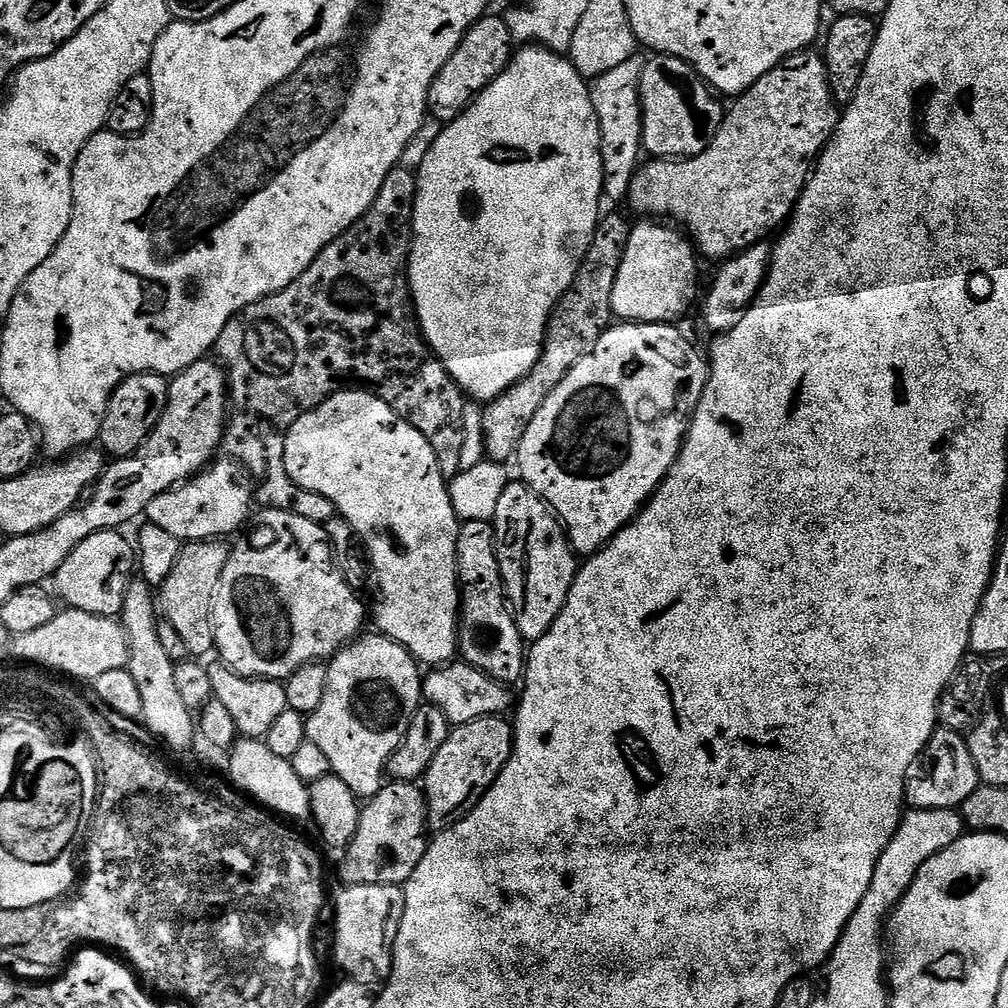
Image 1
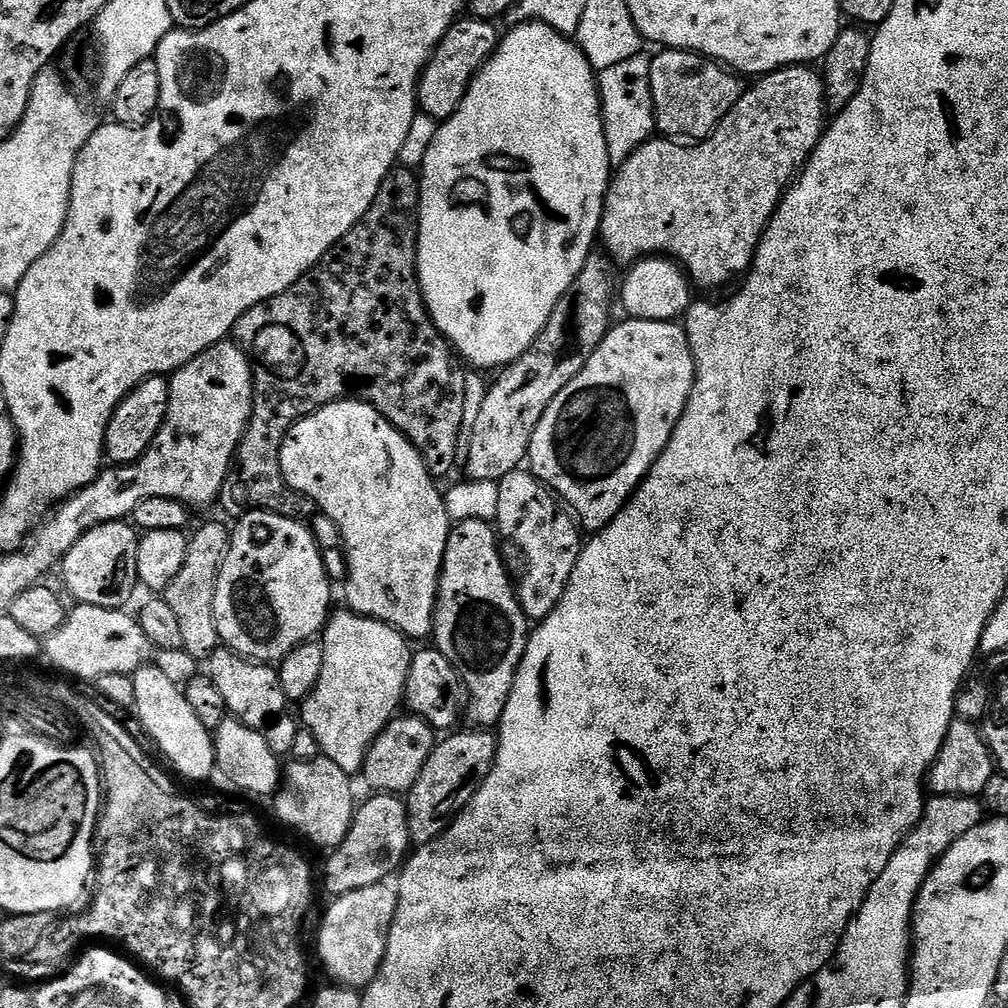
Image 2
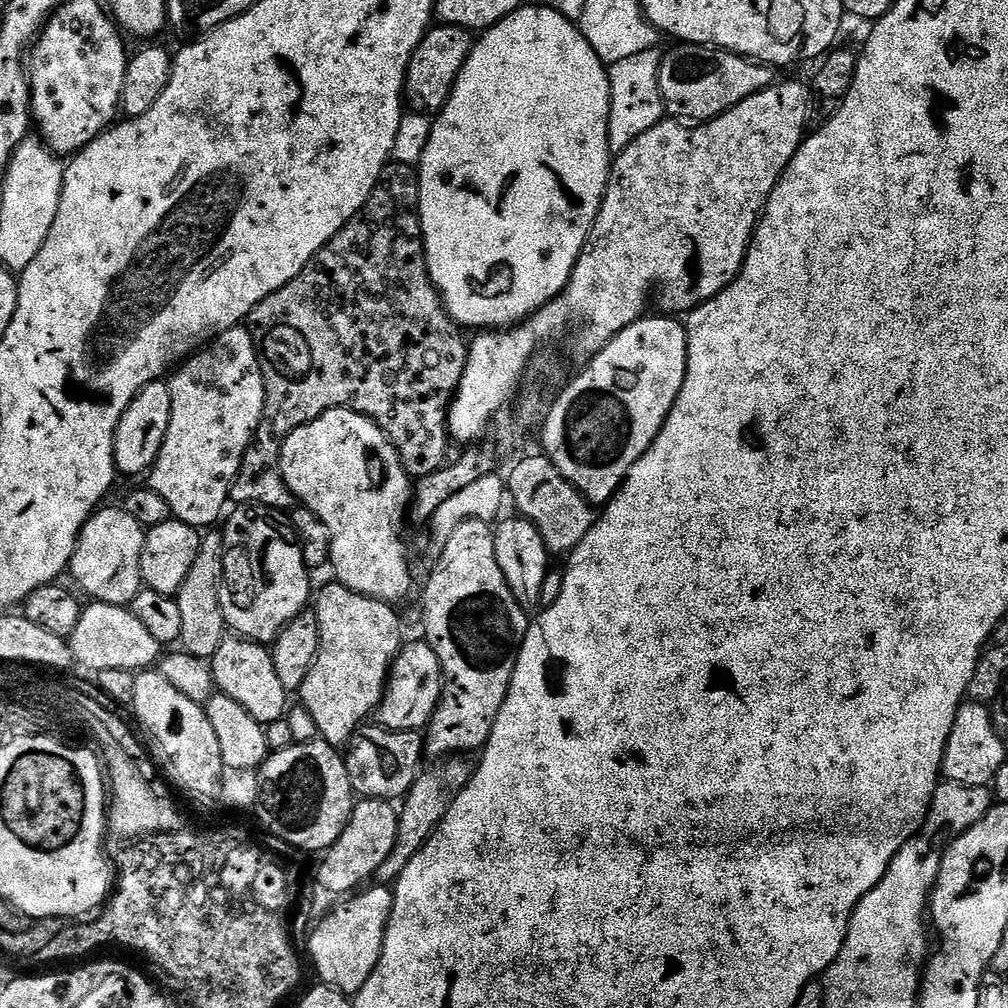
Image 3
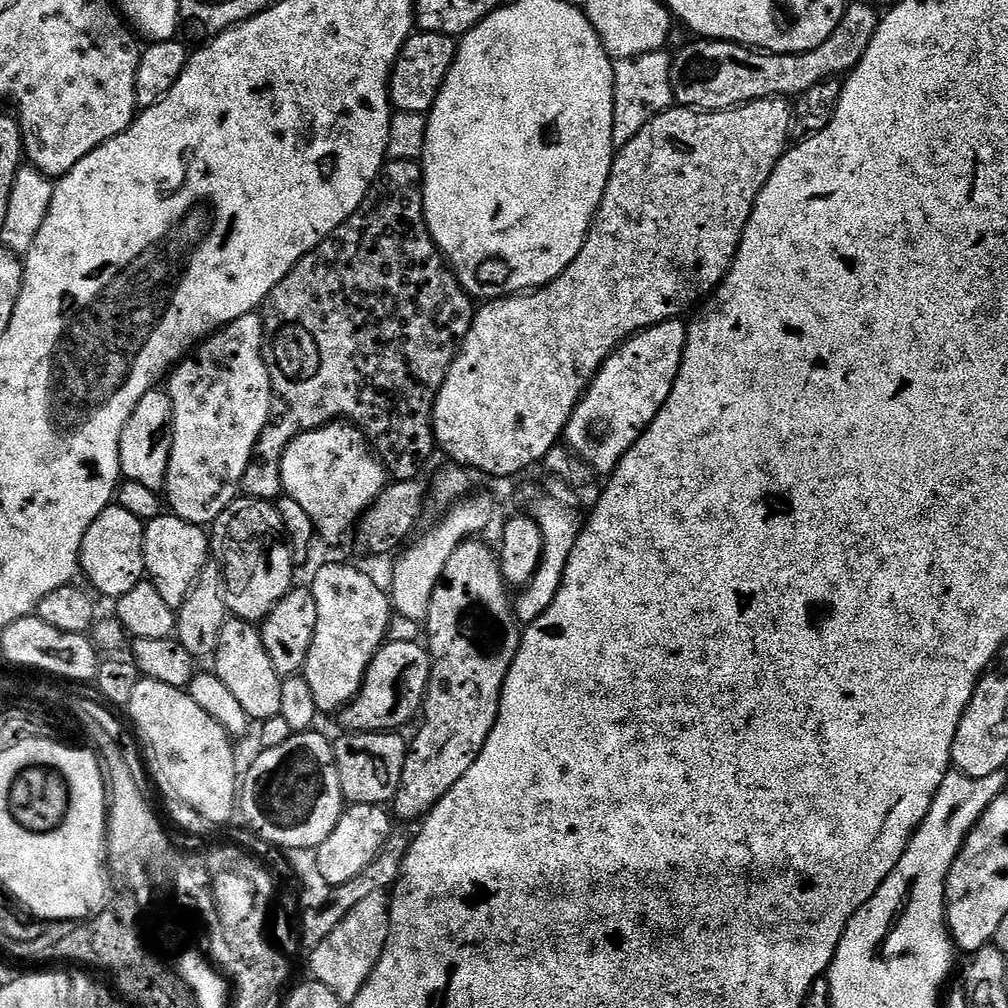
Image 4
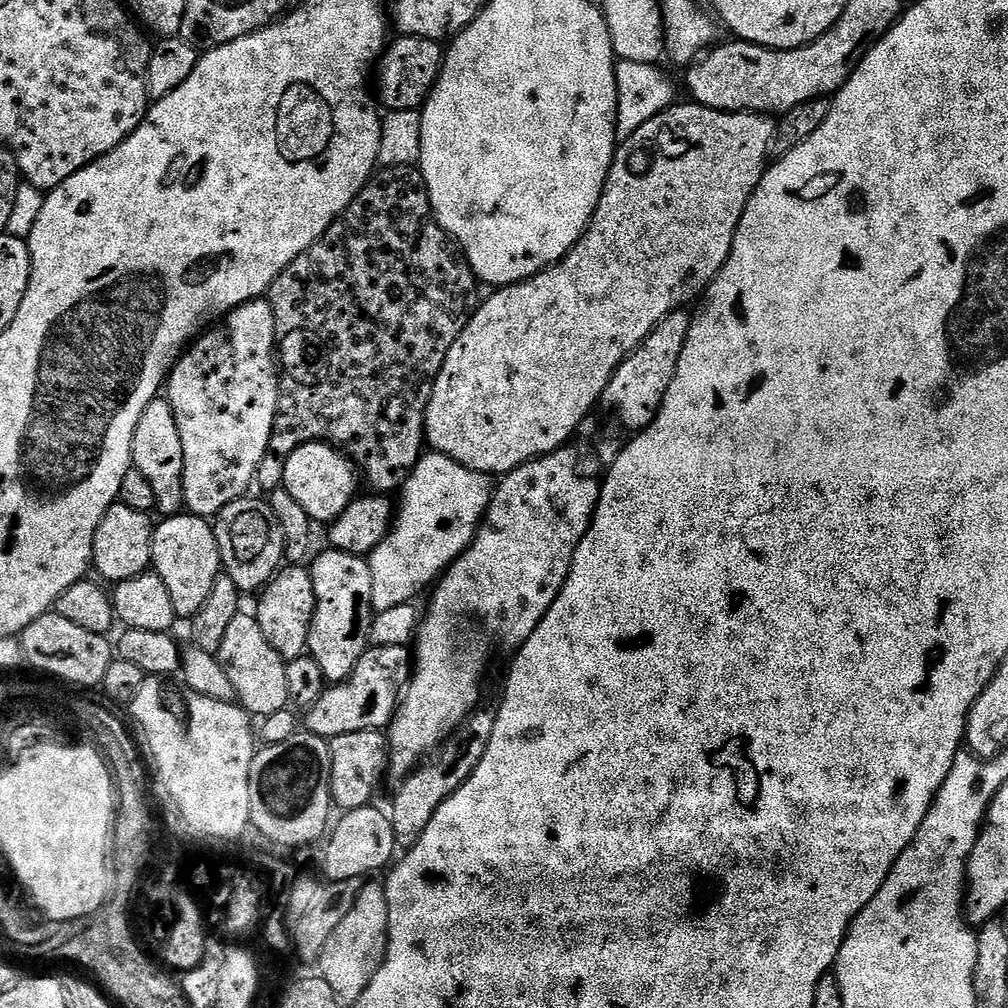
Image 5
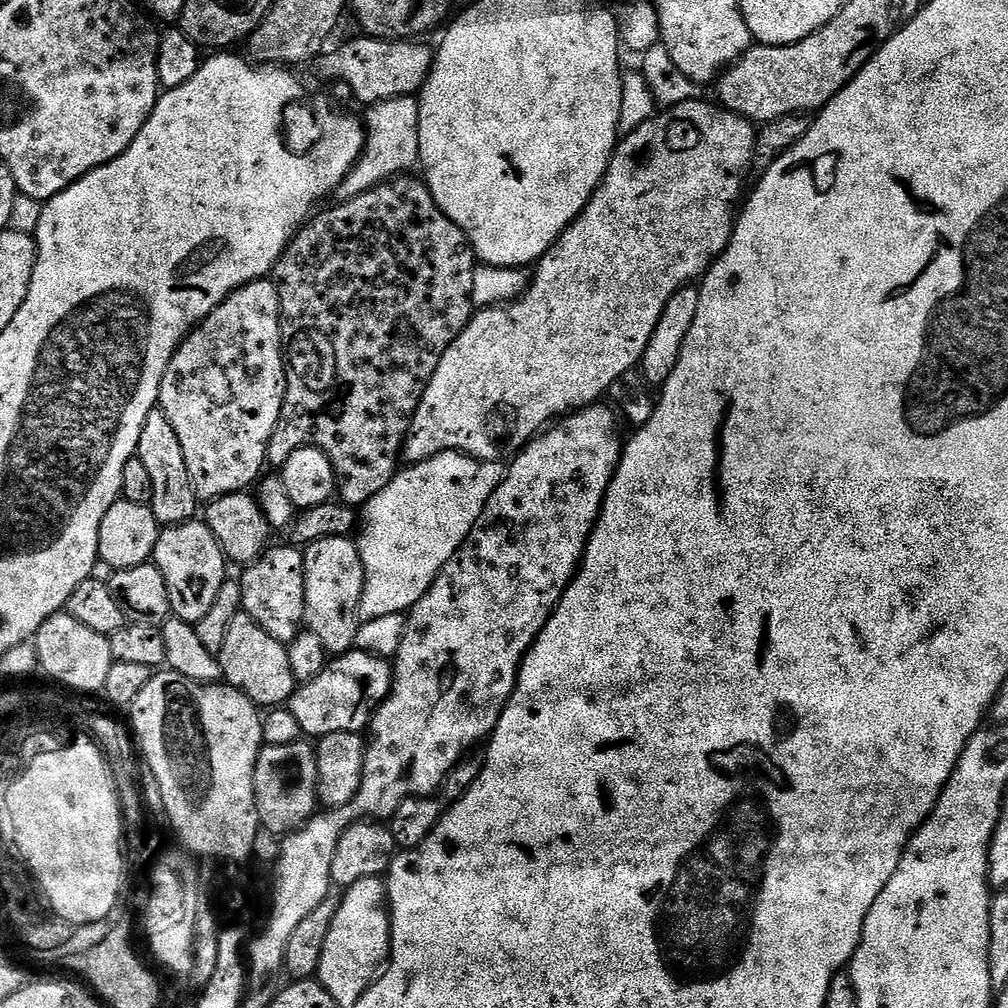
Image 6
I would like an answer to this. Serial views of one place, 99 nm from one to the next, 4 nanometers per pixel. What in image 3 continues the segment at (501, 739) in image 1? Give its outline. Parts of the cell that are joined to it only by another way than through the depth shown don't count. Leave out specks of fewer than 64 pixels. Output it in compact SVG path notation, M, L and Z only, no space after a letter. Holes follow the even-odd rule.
M464 754L440 758L432 762L429 768L427 765L416 777L415 782L412 783L412 789L407 796L403 797L402 807L399 809L398 838L394 850L390 850L390 858L382 862L382 866L374 877L377 885L395 885L396 881L403 877L406 866L410 866L414 857L420 855L422 846L435 837L460 791L473 783L476 764L468 760L471 759Z

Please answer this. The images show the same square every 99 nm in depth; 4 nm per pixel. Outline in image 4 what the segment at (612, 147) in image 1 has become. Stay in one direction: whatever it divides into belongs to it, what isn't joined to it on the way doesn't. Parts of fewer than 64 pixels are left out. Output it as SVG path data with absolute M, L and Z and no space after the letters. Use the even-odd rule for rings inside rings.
M667 51L638 54L634 58L622 58L613 63L614 70L614 142L613 149L625 148L634 139L642 126L646 126L658 114L673 107L670 70L672 56Z

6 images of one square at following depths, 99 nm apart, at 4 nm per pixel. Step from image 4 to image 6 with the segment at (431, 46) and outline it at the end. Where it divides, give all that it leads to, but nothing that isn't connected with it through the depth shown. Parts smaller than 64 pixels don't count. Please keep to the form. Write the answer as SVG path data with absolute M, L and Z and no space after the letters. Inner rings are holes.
M363 34L357 37L357 40L348 40L341 48L334 49L329 56L319 57L320 72L326 79L344 80L353 98L361 100L364 106L386 102L390 98L416 96L424 87L432 69L434 52L431 47L411 39L379 40Z

